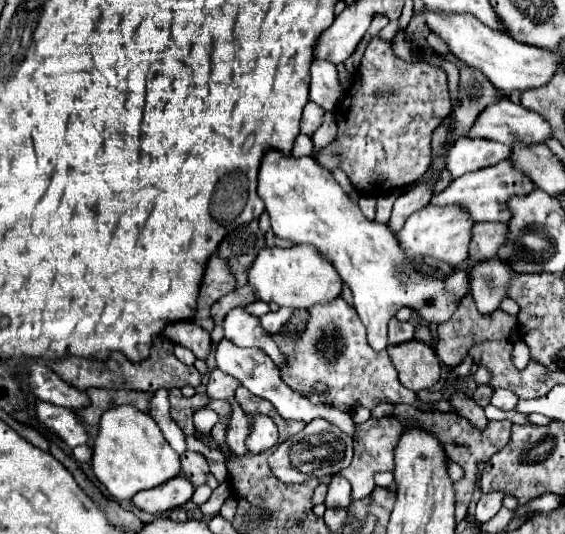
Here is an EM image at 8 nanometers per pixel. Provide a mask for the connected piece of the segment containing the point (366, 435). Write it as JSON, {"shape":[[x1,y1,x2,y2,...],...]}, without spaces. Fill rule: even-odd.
{"shape":[[386,416,380,420,370,418,366,424,356,426,356,434,358,434,358,444,354,448,354,460,348,468,344,468,340,474,352,484,352,498,360,500,366,498,374,488,374,474,376,472,392,472,394,464,392,464,392,450,398,442,398,434,402,430,402,422,394,416]]}

